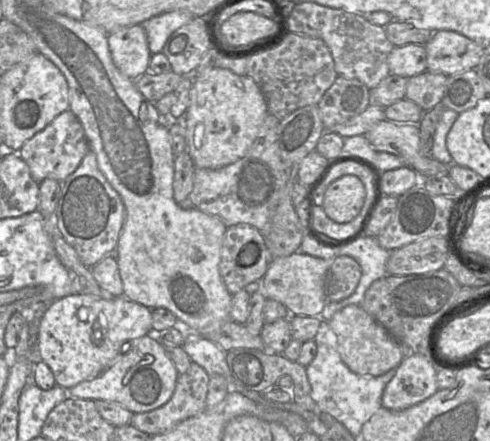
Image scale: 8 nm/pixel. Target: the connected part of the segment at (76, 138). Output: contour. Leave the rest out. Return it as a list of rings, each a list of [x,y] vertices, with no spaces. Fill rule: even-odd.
[[[67,109],[43,130],[26,140],[17,155],[27,163],[33,179],[40,184],[46,178],[64,181],[77,169],[89,150],[81,122],[70,109]]]

